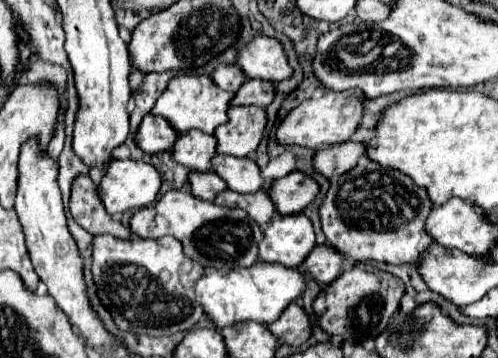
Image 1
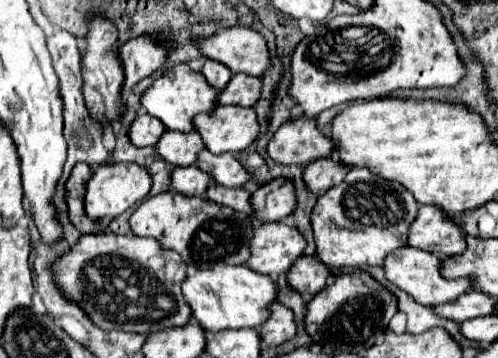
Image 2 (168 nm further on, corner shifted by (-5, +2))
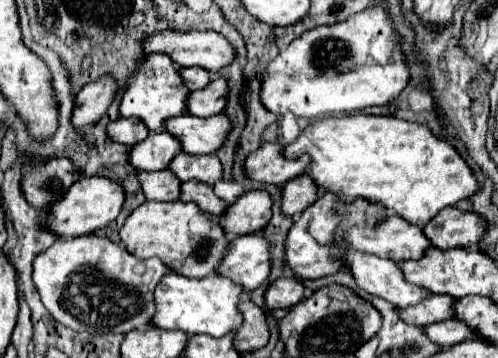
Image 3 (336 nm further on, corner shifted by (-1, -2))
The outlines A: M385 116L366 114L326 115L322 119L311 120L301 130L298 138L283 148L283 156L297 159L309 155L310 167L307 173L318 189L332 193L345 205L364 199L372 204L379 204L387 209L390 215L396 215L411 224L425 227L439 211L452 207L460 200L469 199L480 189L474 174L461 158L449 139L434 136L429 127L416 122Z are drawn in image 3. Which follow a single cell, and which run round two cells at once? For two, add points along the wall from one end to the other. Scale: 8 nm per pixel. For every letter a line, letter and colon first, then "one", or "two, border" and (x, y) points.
A: one

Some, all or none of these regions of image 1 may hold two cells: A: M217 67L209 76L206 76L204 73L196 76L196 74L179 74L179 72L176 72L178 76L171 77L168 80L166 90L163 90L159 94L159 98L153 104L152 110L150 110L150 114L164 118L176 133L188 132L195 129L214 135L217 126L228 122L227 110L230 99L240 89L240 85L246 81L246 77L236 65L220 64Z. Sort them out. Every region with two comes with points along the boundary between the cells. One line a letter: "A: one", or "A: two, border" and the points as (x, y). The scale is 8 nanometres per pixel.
A: two, border (209, 75), (209, 78), (217, 87), (233, 93)

